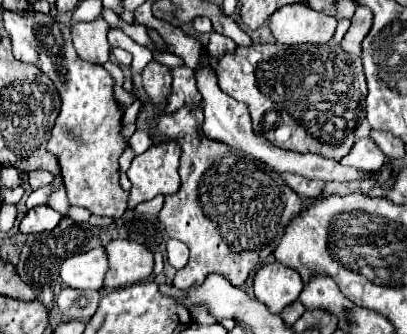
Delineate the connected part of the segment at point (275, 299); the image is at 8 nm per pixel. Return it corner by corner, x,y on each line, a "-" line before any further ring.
273,261
257,269
253,289
255,297
263,301
271,313
281,313
299,297
303,281
295,269

